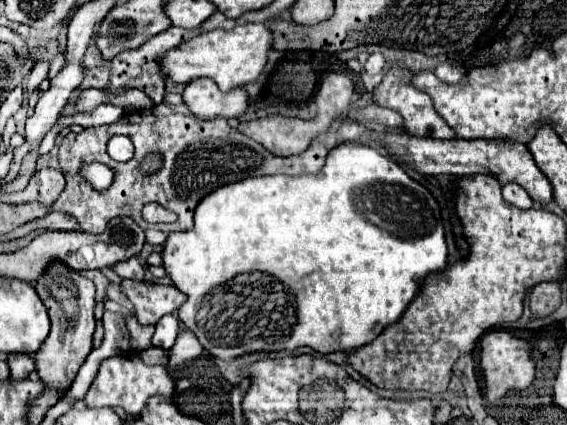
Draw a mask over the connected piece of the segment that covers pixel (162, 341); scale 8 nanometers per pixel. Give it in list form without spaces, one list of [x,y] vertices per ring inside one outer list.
[[[173,314],[163,316],[163,318],[155,324],[155,334],[153,334],[153,338],[151,338],[153,346],[163,348],[163,350],[171,350],[173,344],[175,344],[177,332],[179,332],[177,324],[179,324],[179,322],[177,322],[177,318],[175,318]]]

